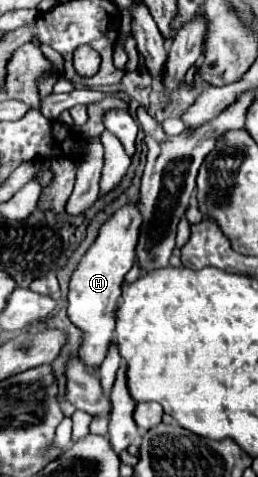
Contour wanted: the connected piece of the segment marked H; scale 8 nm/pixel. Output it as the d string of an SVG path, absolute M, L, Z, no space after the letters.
M128 203L120 207L100 227L96 241L82 257L78 269L72 273L70 293L68 293L68 319L82 331L78 355L86 367L98 369L106 359L110 345L114 343L114 325L116 325L114 311L118 307L120 285L124 281L124 275L134 265L134 249L138 243L140 225L142 225L142 215L138 211L138 203Z

